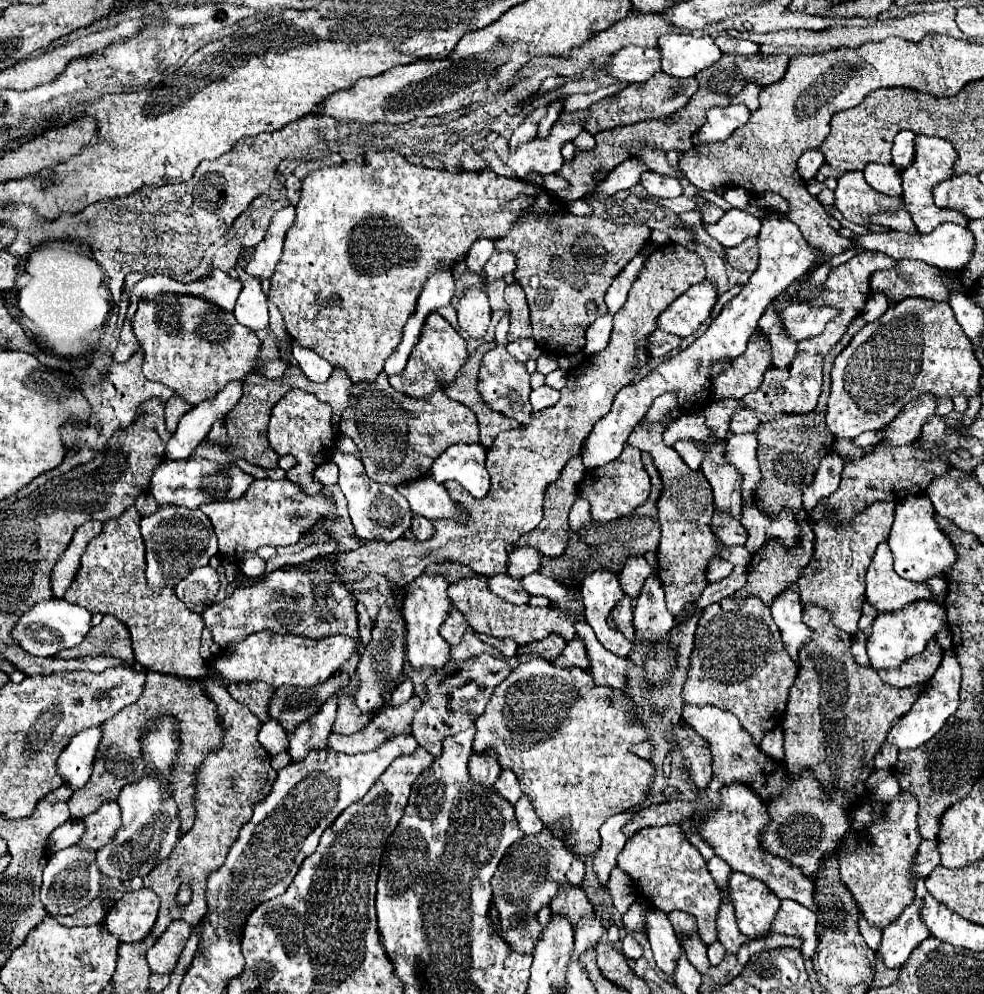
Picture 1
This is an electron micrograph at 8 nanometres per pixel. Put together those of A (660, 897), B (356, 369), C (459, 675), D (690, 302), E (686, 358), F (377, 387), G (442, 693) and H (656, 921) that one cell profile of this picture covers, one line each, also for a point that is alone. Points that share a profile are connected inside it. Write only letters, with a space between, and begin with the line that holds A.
A
B
C G
D
E
F
H

